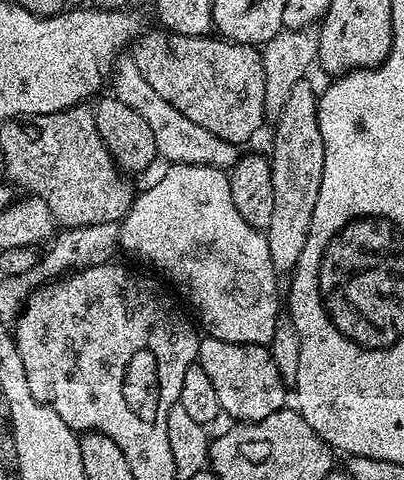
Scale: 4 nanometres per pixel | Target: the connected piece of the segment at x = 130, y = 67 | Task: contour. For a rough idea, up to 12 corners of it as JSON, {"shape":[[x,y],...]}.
{"shape":[[131,55],[113,93],[142,114],[169,165],[231,170],[242,155],[174,110]]}

